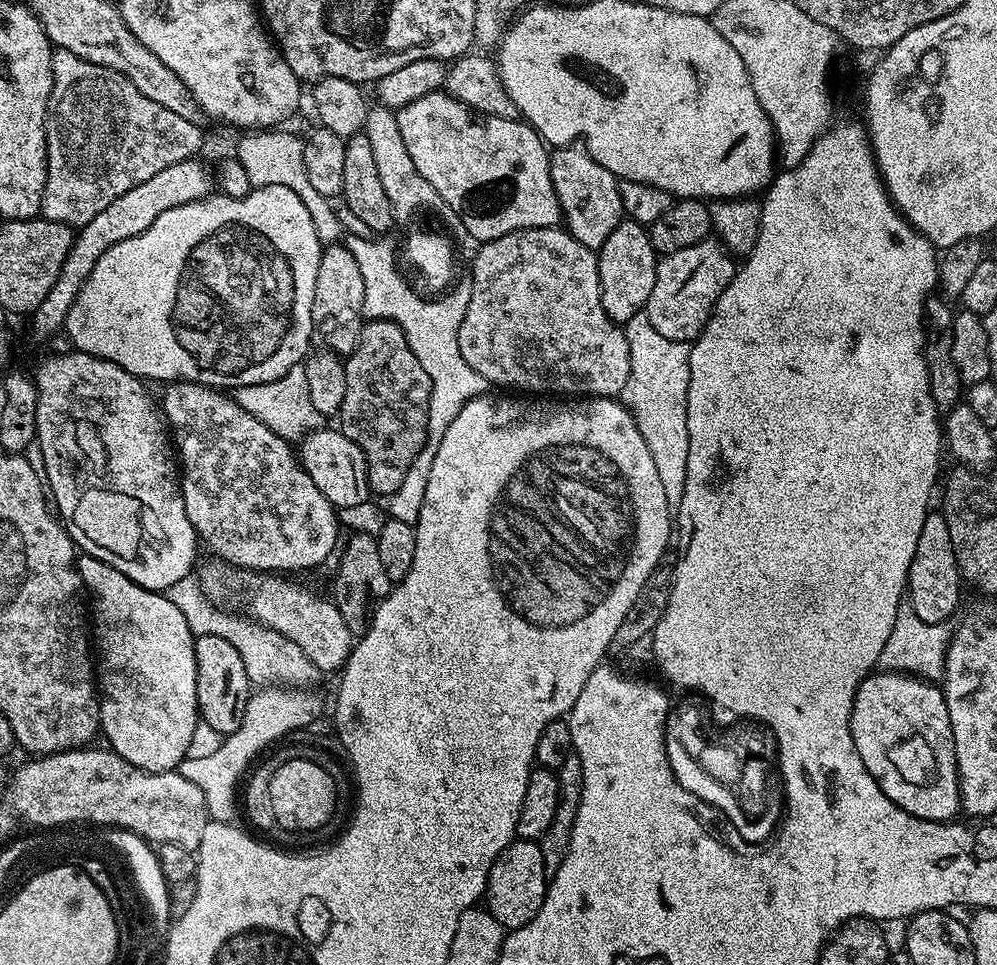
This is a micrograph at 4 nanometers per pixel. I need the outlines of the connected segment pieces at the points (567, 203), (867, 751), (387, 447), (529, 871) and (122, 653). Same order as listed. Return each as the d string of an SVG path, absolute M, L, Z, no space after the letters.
M575 143L557 147L549 155L548 161L550 162L550 182L554 182L554 194L558 194L563 227L574 238L578 238L578 242L582 242L582 246L598 250L604 245L606 238L610 238L610 234L614 234L620 221L625 219L620 180L613 172L606 170L606 166L598 163L588 152L587 147L577 146Z
M873 671L864 677L856 691L850 714L850 734L866 770L870 770L890 802L920 820L952 822L957 819L961 811L960 775L956 765L950 710L946 710L944 689L939 683L923 680L911 672Z
M369 319L360 331L356 349L344 360L346 370L346 398L338 413L339 431L357 444L366 458L368 467L368 491L373 497L387 498L398 490L398 485L406 478L411 464L416 461L428 433L428 407L432 397L432 380L422 370L422 362L414 358L410 342L398 325L389 320Z
M518 838L500 852L491 867L484 895L486 910L505 930L521 928L541 909L547 892L547 881L539 843Z
M81 555L76 568L90 593L94 617L102 736L112 743L111 751L142 770L179 769L193 751L196 724L198 728L201 723L194 658L196 637L186 626L182 610L165 593L138 586L122 570L114 570L114 566L93 556Z

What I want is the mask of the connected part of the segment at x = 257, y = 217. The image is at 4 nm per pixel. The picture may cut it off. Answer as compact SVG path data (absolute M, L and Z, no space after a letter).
M286 186L253 188L250 194L246 194L246 198L213 194L205 200L186 202L186 206L174 206L174 210L158 214L158 218L154 218L154 222L146 230L142 230L142 234L118 242L118 246L110 246L110 250L106 250L106 254L98 258L98 266L90 270L90 278L86 278L74 306L70 308L63 329L73 340L75 351L112 360L122 366L122 370L132 376L139 376L145 382L164 380L163 382L206 384L217 390L235 390L262 382L274 382L291 368L297 367L309 355L308 343L314 340L314 282L318 282L321 251L322 245L314 230L310 210L306 210L306 206L302 206L302 198L298 198L294 190L286 190Z

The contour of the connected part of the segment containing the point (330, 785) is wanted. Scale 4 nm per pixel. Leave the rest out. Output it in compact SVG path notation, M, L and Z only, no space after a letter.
M315 759L291 760L270 778L266 808L288 832L316 832L336 812L336 788L337 781L323 763Z

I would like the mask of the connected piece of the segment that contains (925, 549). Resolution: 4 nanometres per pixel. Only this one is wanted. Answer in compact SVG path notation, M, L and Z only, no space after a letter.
M929 511L926 522L922 522L922 534L918 534L918 546L914 550L914 562L910 562L906 600L922 618L922 622L942 624L951 621L956 607L960 604L960 584L962 577L960 567L950 542L950 526L946 526L943 511Z

